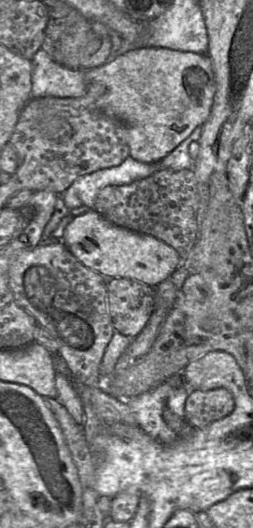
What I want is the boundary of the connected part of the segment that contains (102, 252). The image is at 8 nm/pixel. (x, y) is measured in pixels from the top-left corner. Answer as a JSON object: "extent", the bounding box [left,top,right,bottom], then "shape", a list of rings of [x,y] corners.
{"extent":[63,210,182,287],"shape":[[[95,210],[76,215],[67,225],[63,242],[86,267],[105,278],[127,278],[155,287],[182,263],[178,253],[151,235],[132,232],[108,221]]]}

